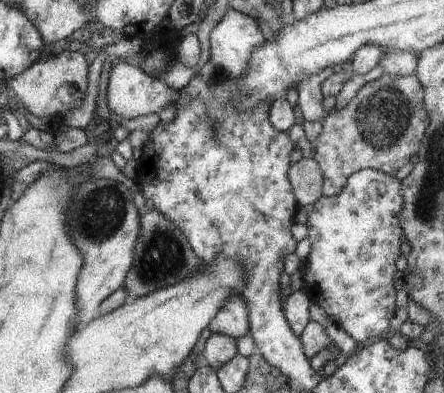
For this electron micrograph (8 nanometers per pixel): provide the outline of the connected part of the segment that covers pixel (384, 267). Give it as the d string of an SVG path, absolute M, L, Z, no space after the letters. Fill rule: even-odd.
M373 169L360 170L353 173L348 177L344 189L338 195L334 197L323 196L317 202L313 204L313 212L308 215L307 238L311 243L310 255L306 258L306 263L304 263L304 269L302 269L301 277L303 278L304 289L308 296L311 298L313 303L317 303L320 307L324 307L325 312L331 318L334 323L337 323L356 343L366 341L370 337L386 337L389 333L390 321L392 321L395 315L395 295L396 291L394 289L394 273L396 270L396 260L400 256L400 246L402 241L405 240L405 235L403 234L400 225L400 211L404 207L404 201L401 193L401 181L397 179L396 176L386 175L385 173L380 173L379 171Z

